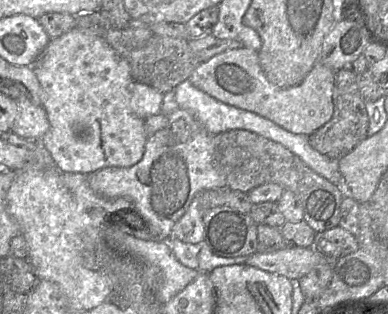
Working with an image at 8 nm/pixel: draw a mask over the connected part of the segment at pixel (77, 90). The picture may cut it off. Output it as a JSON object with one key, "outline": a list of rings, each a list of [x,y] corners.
{"outline":[[[75,27],[50,39],[32,68],[41,86],[41,106],[49,121],[49,129],[40,141],[51,153],[57,170],[90,175],[108,167],[131,167],[142,159],[147,136],[144,120],[131,110],[131,84],[134,80],[130,67],[103,38]]]}

